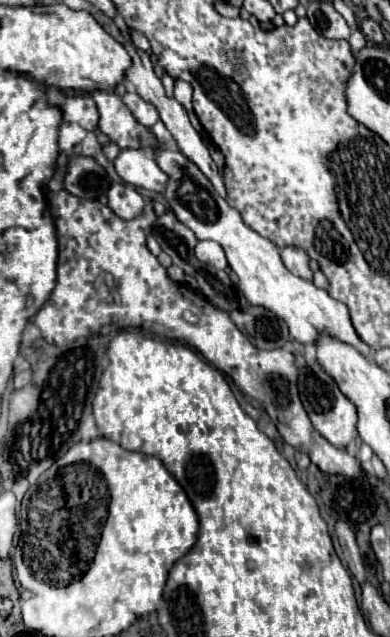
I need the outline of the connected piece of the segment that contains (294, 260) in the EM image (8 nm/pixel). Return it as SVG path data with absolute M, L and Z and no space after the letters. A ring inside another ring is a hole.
M287 246L281 250L281 258L283 258L289 272L293 272L295 276L301 276L305 280L313 280L313 272L309 268L309 256L305 250L295 248L295 246Z

